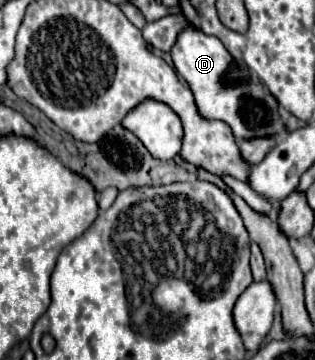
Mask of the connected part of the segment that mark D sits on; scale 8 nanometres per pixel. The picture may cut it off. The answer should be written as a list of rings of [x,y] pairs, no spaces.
[[[187,27],[185,31],[181,31],[177,43],[173,45],[171,57],[175,63],[175,71],[187,81],[189,89],[195,95],[197,113],[203,119],[217,119],[227,123],[237,141],[255,137],[275,137],[287,131],[277,99],[261,81],[227,81],[227,73],[231,69],[231,63],[235,63],[235,57],[217,37],[205,35],[195,27]]]

